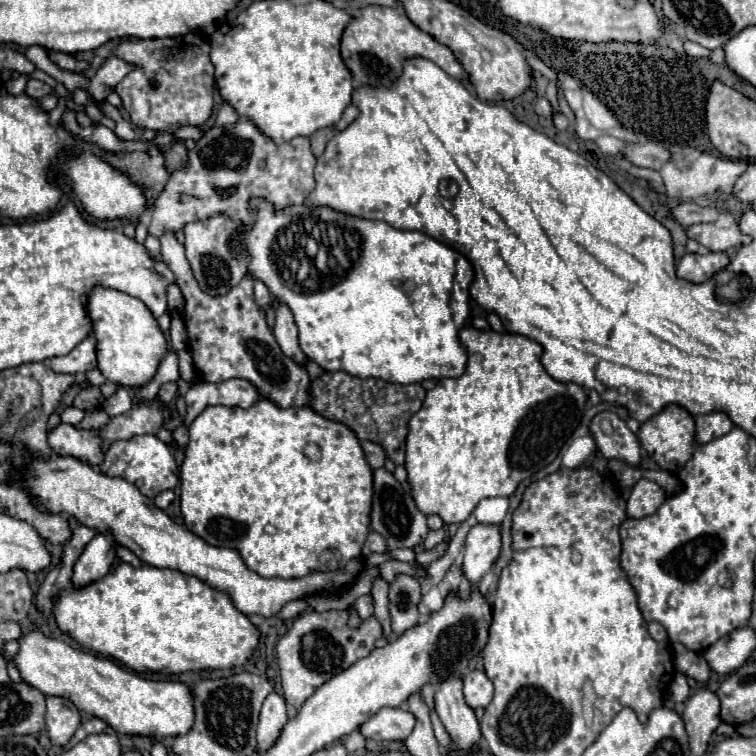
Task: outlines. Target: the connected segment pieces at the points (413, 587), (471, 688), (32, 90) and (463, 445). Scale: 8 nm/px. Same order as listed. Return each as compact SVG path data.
M398 576L390 584L390 616L394 634L402 634L404 630L418 624L418 602L420 602L420 584L414 576Z
M470 670L468 674L462 676L462 684L464 684L464 698L470 708L486 708L490 704L494 686L484 672Z
M29 79L26 85L25 92L34 99L40 99L52 93L52 88L46 83L37 80Z
M474 326L470 328L462 328L460 330L460 344L464 346L466 354L468 354L468 364L466 364L466 370L460 378L442 378L432 390L426 392L426 398L422 402L422 408L410 418L408 422L408 438L406 438L406 472L408 472L408 482L412 486L412 496L414 496L414 502L416 506L424 512L424 514L438 514L446 524L460 524L464 522L472 510L478 506L480 500L484 498L496 498L496 496L512 496L516 486L534 476L536 472L540 472L542 468L546 468L560 452L560 448L570 440L572 432L578 428L582 416L584 416L584 410L586 410L586 404L588 404L588 394L582 386L570 382L570 384L562 384L562 382L556 382L542 366L540 362L540 356L544 352L544 348L526 338L526 336L514 336L514 334L500 334L500 332L494 332L494 330L478 330Z

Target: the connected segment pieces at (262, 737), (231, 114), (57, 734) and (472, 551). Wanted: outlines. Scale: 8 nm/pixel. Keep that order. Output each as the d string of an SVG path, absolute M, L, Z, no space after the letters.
M272 692L264 700L262 712L260 712L260 724L258 724L258 752L260 754L276 744L286 722L288 722L286 702L280 694Z
M222 102L218 114L216 114L216 122L214 126L226 126L226 124L236 124L238 120L242 120L242 116L228 104L228 102Z
M46 696L46 730L54 746L64 746L80 726L78 708L58 696Z
M476 524L466 536L466 552L464 552L464 574L472 586L476 586L482 576L490 570L492 562L498 558L502 548L500 526Z

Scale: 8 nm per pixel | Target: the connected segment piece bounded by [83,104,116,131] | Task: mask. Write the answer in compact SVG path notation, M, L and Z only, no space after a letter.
M85 104L83 106L85 108L85 112L93 122L98 122L102 125L105 125L106 127L110 128L112 131L115 130L116 126L115 122L110 118L104 116L96 106L92 104Z

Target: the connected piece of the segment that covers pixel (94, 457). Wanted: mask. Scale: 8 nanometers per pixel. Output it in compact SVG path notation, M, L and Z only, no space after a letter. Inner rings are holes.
M58 424L48 432L50 448L60 456L76 456L86 460L90 466L100 466L104 462L102 436L98 430L84 430L72 424Z

